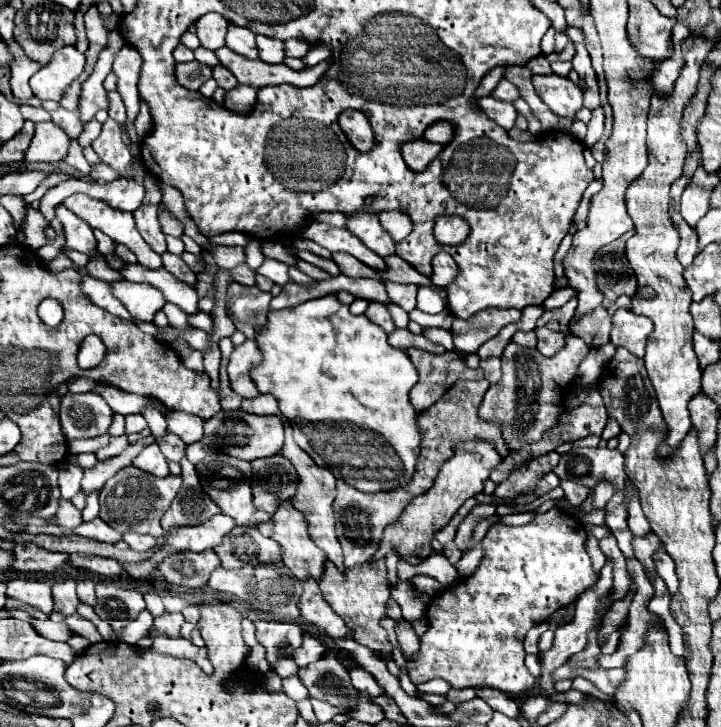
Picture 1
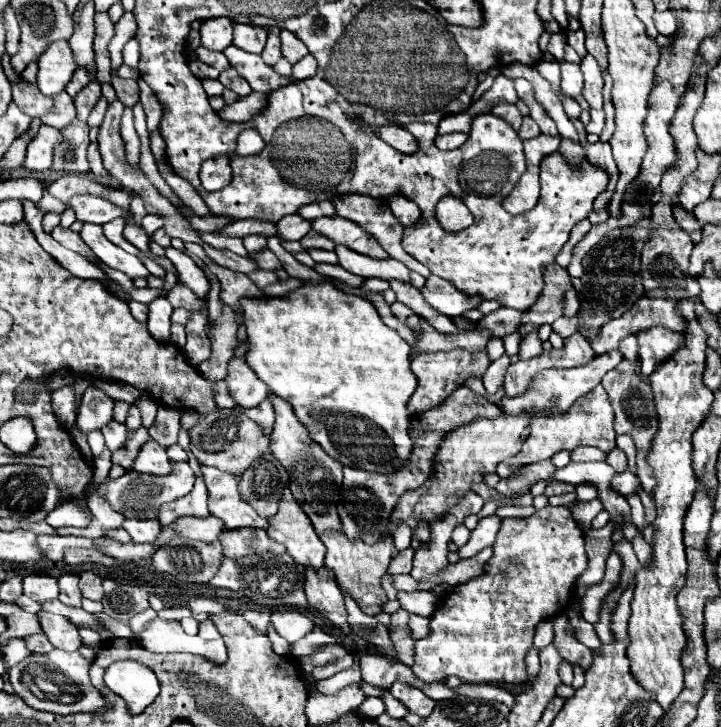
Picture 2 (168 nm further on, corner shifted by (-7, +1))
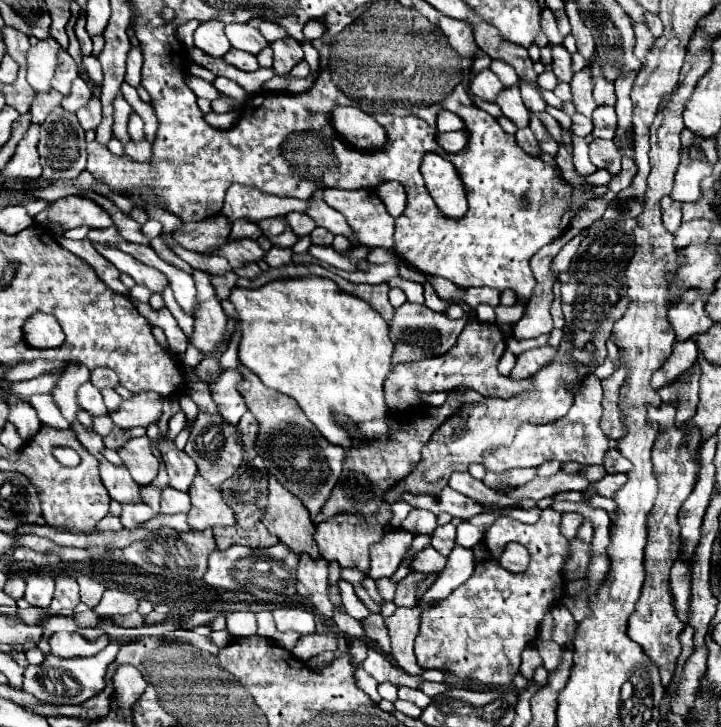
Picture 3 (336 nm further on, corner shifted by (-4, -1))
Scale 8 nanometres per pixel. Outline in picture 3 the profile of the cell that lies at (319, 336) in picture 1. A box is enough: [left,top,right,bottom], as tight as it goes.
[231,277,393,449]

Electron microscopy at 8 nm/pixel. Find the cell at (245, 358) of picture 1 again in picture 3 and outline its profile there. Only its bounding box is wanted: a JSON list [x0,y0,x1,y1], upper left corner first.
[211,369,247,423]

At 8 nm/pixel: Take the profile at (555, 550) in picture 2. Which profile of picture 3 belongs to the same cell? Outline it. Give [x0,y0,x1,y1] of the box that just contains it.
[415,507,569,687]

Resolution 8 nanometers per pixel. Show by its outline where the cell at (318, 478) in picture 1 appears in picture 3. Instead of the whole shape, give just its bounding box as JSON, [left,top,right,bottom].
[239,365,345,519]

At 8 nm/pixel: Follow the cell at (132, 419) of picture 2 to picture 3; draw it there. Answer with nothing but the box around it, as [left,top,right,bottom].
[111,393,163,429]

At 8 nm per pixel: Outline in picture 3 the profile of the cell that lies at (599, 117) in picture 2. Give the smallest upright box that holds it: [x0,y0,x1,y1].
[571,113,593,137]

